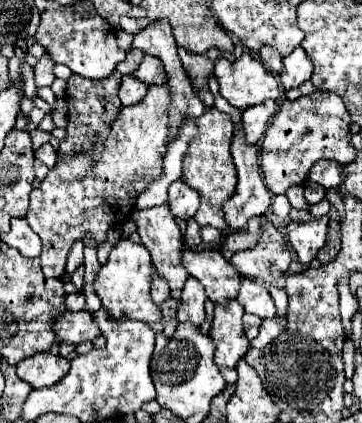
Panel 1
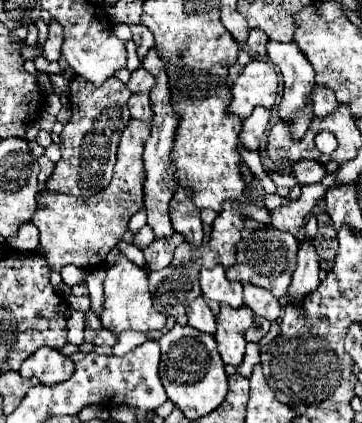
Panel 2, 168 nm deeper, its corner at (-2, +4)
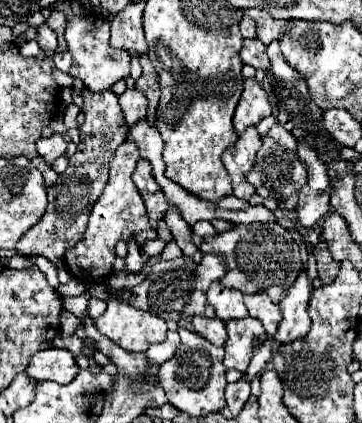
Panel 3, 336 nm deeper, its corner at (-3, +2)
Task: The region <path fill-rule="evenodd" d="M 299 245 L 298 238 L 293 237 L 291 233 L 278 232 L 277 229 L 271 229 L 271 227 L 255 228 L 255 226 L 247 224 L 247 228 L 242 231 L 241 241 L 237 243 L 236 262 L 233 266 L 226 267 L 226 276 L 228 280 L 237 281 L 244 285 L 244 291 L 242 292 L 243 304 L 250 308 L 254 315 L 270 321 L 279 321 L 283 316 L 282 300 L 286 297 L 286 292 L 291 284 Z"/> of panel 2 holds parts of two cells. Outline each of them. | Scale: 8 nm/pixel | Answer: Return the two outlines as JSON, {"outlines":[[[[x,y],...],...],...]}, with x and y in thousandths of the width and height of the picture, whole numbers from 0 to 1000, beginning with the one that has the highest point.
{"outlines":[[[[682,530],[682,539],[669,546],[666,570],[655,574],[652,619],[644,629],[624,631],[627,660],[671,674],[693,669],[718,676],[765,707],[782,709],[815,641],[826,579],[823,563],[804,551],[768,548],[749,537],[704,539]]],[[[693,669],[674,674],[669,690],[671,719],[702,738],[702,745],[721,747],[735,757],[771,759],[785,742],[782,714],[754,700],[749,690],[718,676]]]]}

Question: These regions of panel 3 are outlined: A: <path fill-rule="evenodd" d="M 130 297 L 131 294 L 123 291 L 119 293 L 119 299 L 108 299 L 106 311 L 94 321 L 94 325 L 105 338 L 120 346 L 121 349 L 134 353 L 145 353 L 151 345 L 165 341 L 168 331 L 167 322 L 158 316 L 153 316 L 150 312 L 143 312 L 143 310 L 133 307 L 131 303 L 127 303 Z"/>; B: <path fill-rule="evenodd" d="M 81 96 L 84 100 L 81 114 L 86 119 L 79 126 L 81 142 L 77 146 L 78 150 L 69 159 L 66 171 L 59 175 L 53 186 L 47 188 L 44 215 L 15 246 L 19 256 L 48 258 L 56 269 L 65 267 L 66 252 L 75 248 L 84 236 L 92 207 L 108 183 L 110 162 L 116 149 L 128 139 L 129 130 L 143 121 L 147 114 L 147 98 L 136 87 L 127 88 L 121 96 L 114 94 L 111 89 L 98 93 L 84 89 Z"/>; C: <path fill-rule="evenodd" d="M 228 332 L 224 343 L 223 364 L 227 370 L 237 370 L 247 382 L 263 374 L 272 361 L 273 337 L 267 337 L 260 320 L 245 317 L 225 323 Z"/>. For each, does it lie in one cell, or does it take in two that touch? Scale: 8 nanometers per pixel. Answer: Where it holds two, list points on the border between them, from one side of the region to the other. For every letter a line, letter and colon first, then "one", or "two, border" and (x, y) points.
A: one
B: two, border (119, 96), (117, 102), (123, 117), (123, 125), (128, 131)
C: two, border (267, 337), (252, 352), (251, 360), (243, 375)

